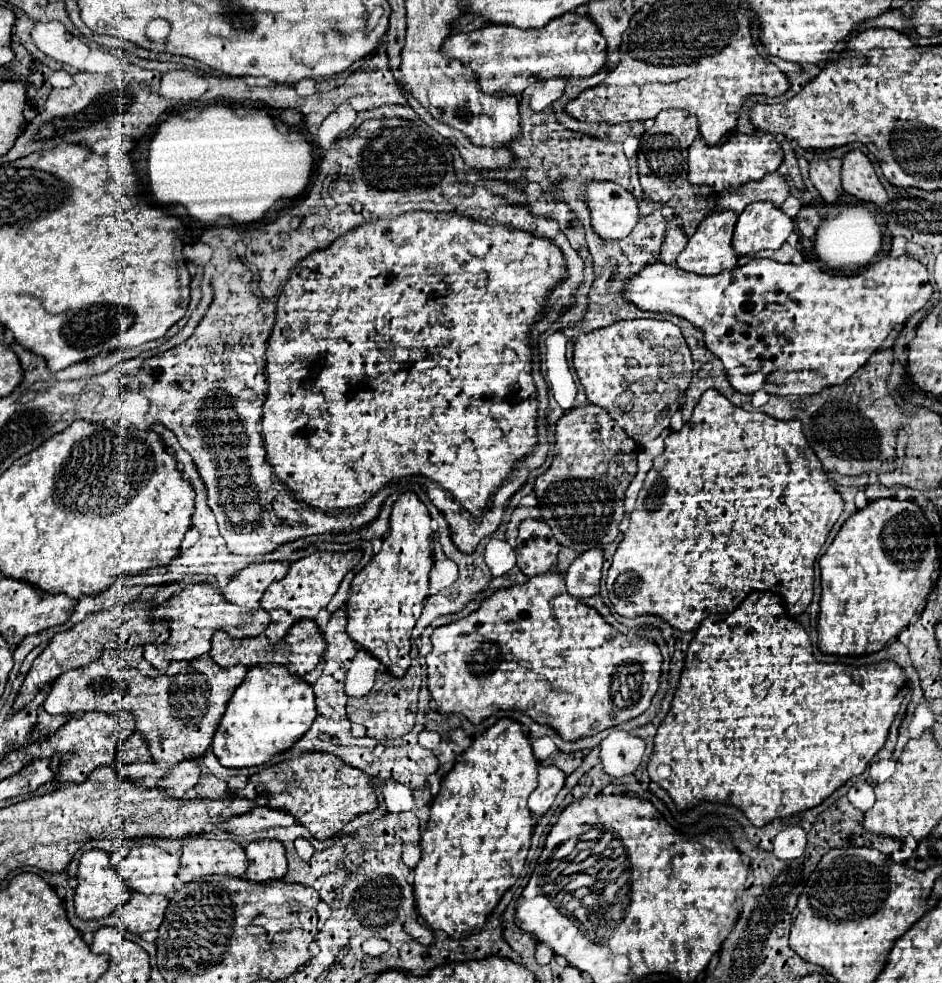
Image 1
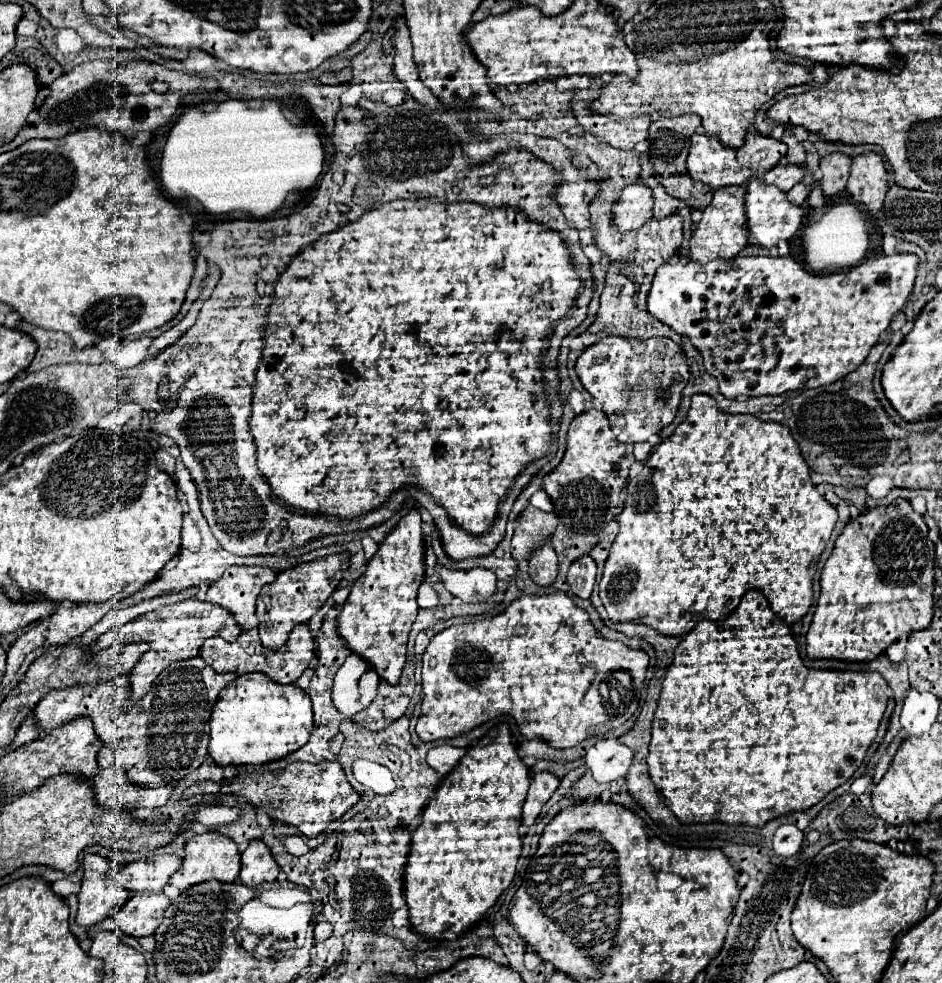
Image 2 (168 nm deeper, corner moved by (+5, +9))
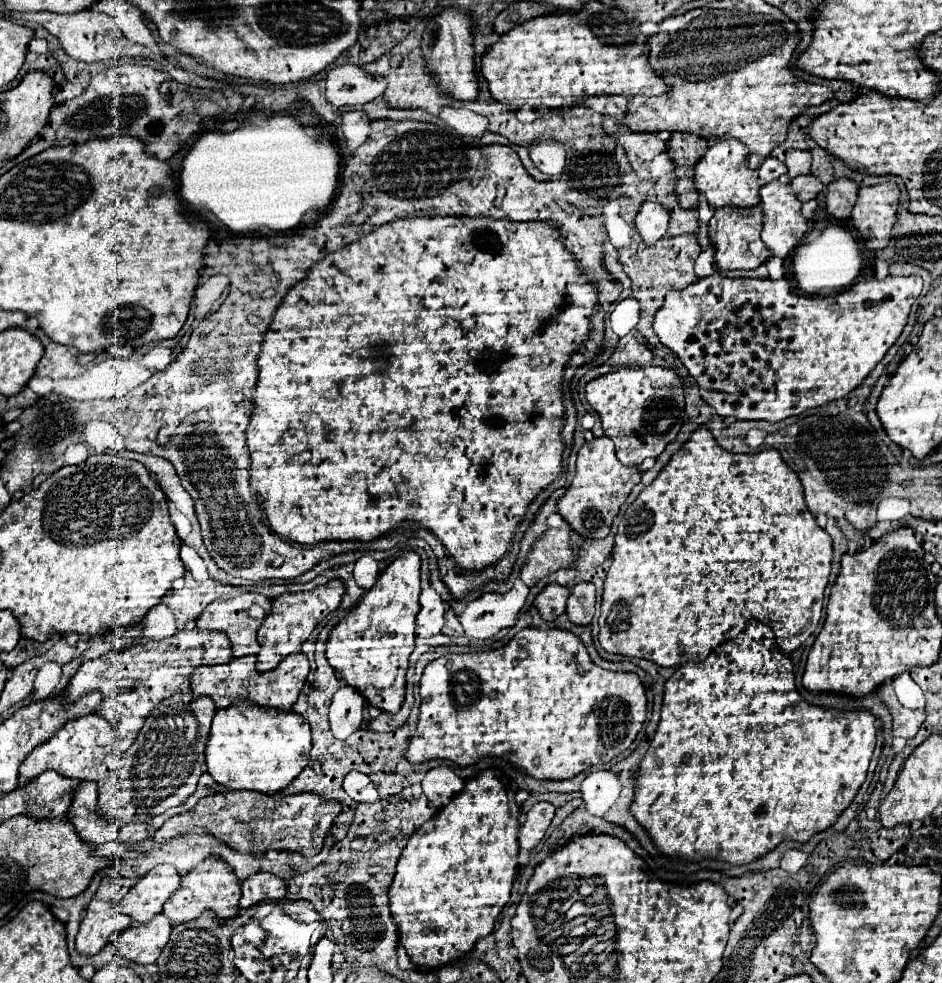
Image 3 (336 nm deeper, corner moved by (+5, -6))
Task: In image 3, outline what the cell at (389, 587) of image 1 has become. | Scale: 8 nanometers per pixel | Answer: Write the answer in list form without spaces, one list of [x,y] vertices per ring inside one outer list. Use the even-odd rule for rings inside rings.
[[[410,551],[410,553],[404,553],[398,561],[394,561],[378,577],[376,585],[356,603],[352,611],[346,613],[346,617],[330,631],[326,641],[326,659],[330,667],[340,673],[340,679],[346,685],[354,687],[368,701],[368,705],[386,713],[400,711],[404,703],[408,657],[412,655],[414,641],[416,641],[414,621],[420,611],[418,595],[420,595],[420,557],[414,551]]]

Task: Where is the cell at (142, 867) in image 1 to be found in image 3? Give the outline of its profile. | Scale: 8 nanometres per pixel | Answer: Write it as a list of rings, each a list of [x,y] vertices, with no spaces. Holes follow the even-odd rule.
[[[158,865],[120,899],[118,911],[132,917],[136,923],[148,923],[162,913],[162,905],[178,887],[178,871],[172,865]]]

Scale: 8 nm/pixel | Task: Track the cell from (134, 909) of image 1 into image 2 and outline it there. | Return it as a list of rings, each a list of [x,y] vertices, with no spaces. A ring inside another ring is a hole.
[[[142,892],[134,894],[124,906],[112,912],[112,916],[104,918],[100,924],[94,924],[96,932],[100,930],[118,930],[130,936],[146,936],[154,934],[158,924],[162,922],[162,914],[168,908],[170,900],[164,892]]]

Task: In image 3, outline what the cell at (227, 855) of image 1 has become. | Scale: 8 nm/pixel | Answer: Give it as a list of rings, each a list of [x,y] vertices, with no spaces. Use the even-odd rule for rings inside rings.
[[[208,857],[206,861],[202,861],[194,871],[190,871],[186,877],[182,877],[182,885],[180,889],[164,903],[164,915],[174,923],[188,923],[196,917],[200,917],[202,911],[210,909],[216,913],[216,917],[220,919],[230,919],[238,915],[238,899],[240,899],[242,891],[240,891],[240,881],[234,875],[234,871],[230,869],[228,863],[224,863],[218,857]]]

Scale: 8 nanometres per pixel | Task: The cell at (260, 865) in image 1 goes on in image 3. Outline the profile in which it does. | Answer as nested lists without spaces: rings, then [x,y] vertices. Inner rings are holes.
[[[254,873],[242,883],[240,909],[248,909],[262,901],[278,901],[286,897],[286,883],[272,873]]]

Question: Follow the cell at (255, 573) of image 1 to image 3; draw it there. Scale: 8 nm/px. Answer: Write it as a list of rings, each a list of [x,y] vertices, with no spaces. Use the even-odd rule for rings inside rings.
[[[242,593],[234,599],[226,601],[214,601],[210,603],[202,615],[196,619],[198,629],[208,629],[208,631],[224,631],[230,641],[232,641],[232,655],[234,657],[244,657],[244,655],[258,655],[260,643],[256,639],[256,631],[260,629],[260,623],[264,623],[268,611],[272,607],[272,601],[264,597],[262,593]]]

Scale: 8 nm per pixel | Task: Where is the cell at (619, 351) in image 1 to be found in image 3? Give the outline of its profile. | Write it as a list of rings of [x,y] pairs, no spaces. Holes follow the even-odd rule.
[[[642,367],[608,373],[586,385],[586,399],[602,419],[604,435],[616,445],[622,465],[640,465],[646,457],[658,457],[672,443],[684,423],[684,387],[674,369]]]

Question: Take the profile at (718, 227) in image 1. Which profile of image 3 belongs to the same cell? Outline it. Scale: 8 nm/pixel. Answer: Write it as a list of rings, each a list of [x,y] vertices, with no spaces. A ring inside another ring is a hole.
[[[760,205],[746,207],[746,209],[736,209],[736,207],[716,209],[708,225],[710,225],[710,239],[716,247],[716,265],[720,273],[734,271],[734,269],[746,269],[746,271],[756,269],[772,257],[768,247],[764,247],[760,239],[760,231],[764,225],[764,211]]]

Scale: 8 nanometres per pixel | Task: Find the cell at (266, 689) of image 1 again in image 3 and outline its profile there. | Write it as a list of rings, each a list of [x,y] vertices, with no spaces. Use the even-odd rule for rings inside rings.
[[[242,701],[216,711],[206,743],[206,771],[226,789],[254,789],[274,795],[284,791],[308,765],[310,749],[310,725],[302,715],[262,709]]]

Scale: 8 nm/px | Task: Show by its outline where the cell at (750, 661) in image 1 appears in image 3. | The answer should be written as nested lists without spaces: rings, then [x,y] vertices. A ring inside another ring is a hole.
[[[750,621],[746,631],[738,635],[736,641],[728,641],[720,647],[716,647],[704,661],[694,663],[688,661],[680,665],[674,675],[664,685],[664,703],[662,703],[662,715],[656,729],[654,739],[650,741],[648,753],[640,761],[640,769],[634,783],[634,801],[630,805],[632,817],[648,831],[650,839],[654,841],[660,855],[670,859],[682,859],[682,861],[700,861],[700,859],[720,859],[730,865],[748,865],[760,857],[764,857],[768,851],[776,849],[784,839],[792,839],[798,843],[808,843],[808,839],[820,831],[830,829],[836,819],[842,815],[842,811],[854,801],[860,785],[866,779],[870,757],[876,745],[876,725],[878,719],[870,711],[824,711],[818,707],[808,705],[802,695],[794,687],[794,673],[792,673],[792,661],[788,655],[784,655],[776,643],[774,633],[758,623]]]

